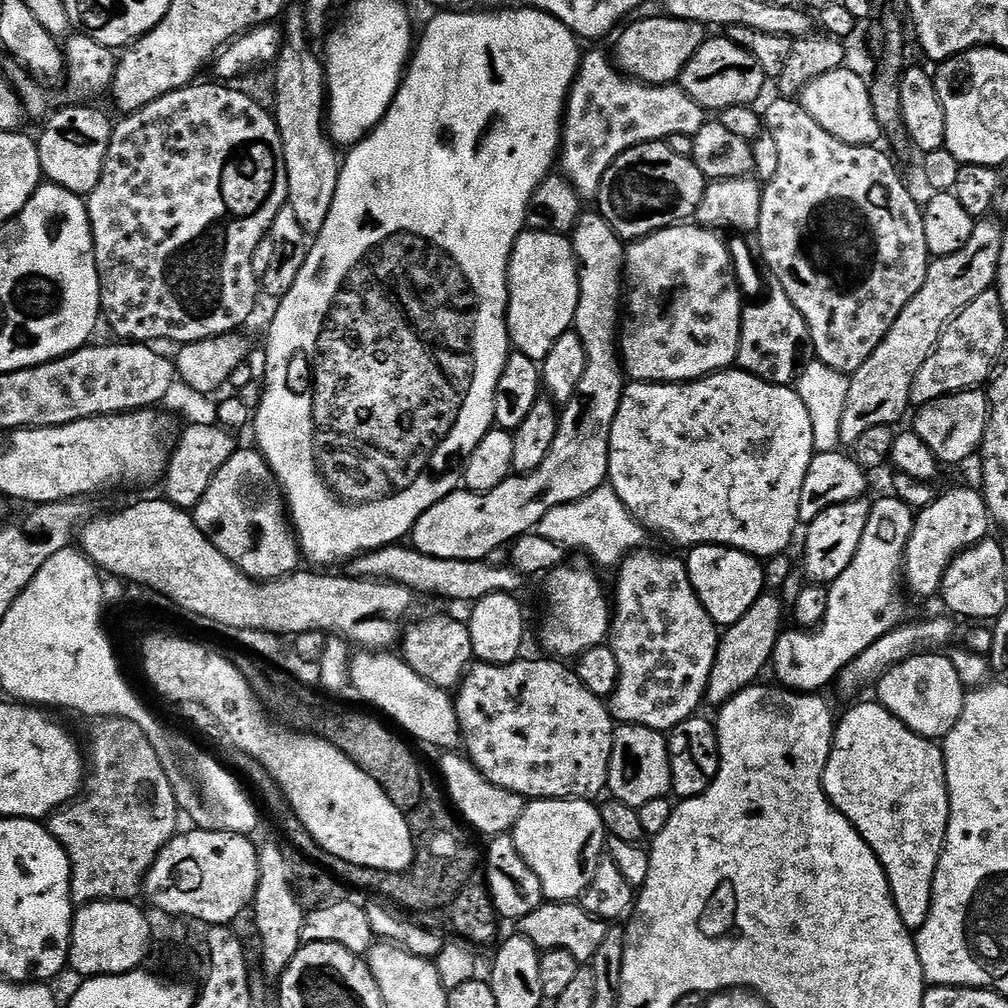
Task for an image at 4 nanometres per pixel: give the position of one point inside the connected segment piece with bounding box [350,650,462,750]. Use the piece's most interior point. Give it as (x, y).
(427, 712)

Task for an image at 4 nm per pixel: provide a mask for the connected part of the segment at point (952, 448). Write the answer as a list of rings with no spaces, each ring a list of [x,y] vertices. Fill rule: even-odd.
[[[972,389],[955,392],[921,405],[915,411],[917,414],[912,430],[930,446],[939,463],[956,464],[964,461],[973,454],[975,448],[977,451],[983,445],[989,411],[990,405],[985,391]]]

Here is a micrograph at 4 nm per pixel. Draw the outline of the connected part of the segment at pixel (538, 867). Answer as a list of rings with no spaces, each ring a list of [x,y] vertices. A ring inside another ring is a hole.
[[[532,800],[520,816],[514,839],[518,854],[522,854],[526,866],[538,874],[538,882],[547,899],[556,902],[571,897],[568,896],[571,892],[582,893],[586,886],[590,886],[602,856],[601,853],[588,852],[584,843],[603,845],[606,833],[599,807],[595,803],[586,800]],[[548,864],[556,864],[549,880]]]

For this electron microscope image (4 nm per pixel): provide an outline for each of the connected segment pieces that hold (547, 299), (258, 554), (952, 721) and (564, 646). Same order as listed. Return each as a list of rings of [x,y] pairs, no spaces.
[[[521,232],[508,259],[508,334],[515,351],[542,362],[554,342],[573,327],[580,297],[576,249],[568,236]]]
[[[237,447],[236,453],[222,466],[202,494],[202,500],[194,509],[194,519],[198,530],[204,526],[216,526],[214,546],[234,562],[236,568],[242,569],[247,576],[254,580],[279,582],[284,576],[291,576],[301,567],[302,553],[295,531],[286,515],[286,501],[282,495],[280,483],[277,482],[268,459],[255,447]]]
[[[917,654],[900,664],[893,664],[878,680],[878,686],[879,703],[893,712],[907,728],[927,740],[943,741],[954,730],[964,709],[966,687],[955,670],[954,662],[947,655]]]
[[[568,567],[553,568],[547,573],[546,579],[548,581],[544,584],[544,600],[548,605],[544,608],[544,625],[540,628],[540,640],[550,651],[557,652],[557,654],[552,653],[557,657],[579,658],[587,648],[605,643],[610,632],[610,600],[609,597],[608,600],[604,597],[604,592],[600,589],[600,584],[596,581],[594,573],[587,572],[584,568]]]

